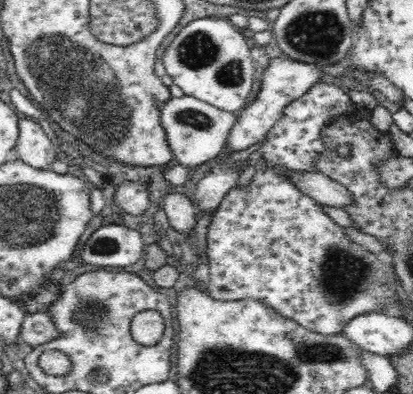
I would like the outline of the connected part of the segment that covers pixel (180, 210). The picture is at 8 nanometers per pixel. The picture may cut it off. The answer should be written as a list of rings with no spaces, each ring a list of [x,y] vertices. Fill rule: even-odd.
[[[168,193],[163,198],[169,226],[182,234],[188,234],[196,226],[196,208],[192,200],[184,194]]]

